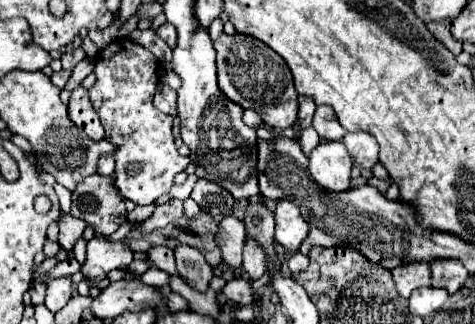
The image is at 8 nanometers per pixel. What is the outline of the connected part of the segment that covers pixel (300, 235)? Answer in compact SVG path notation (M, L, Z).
M279 200L275 208L275 240L289 252L297 252L309 234L309 224L299 208L289 200Z

